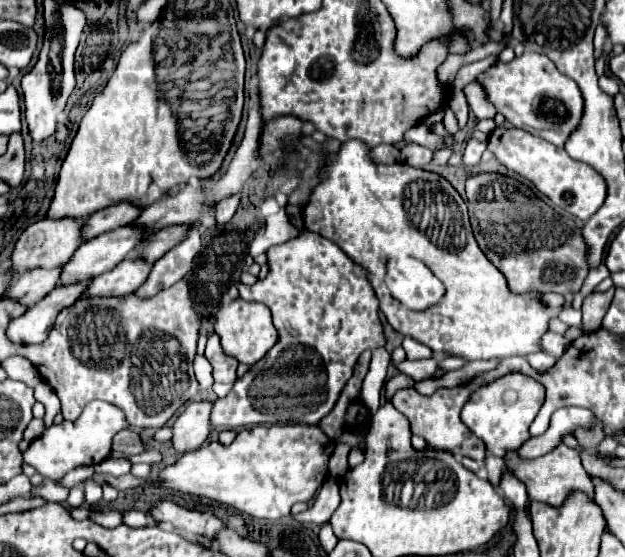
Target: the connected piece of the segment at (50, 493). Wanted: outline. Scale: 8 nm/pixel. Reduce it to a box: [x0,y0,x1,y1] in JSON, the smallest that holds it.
[31,478,69,502]

